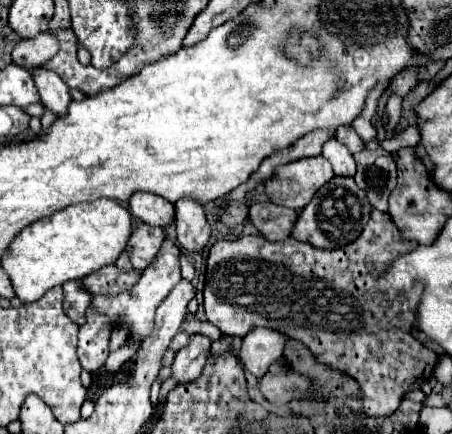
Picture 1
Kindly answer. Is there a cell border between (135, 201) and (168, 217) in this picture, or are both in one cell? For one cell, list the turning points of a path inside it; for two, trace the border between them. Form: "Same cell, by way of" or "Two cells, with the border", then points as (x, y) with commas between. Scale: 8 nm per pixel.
Same cell, by way of (150, 215), (163, 222)

